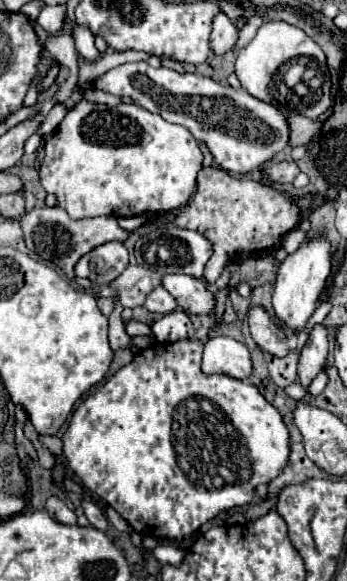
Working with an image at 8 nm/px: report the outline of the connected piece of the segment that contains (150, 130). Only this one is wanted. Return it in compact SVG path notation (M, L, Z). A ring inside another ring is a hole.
M81 99L61 121L57 133L45 143L45 159L39 169L41 185L53 193L71 219L85 217L135 217L143 213L161 213L183 207L195 191L203 153L189 129L165 121L135 103L115 107L95 105Z

